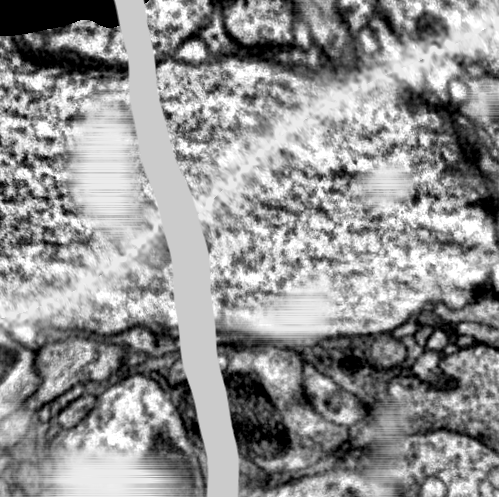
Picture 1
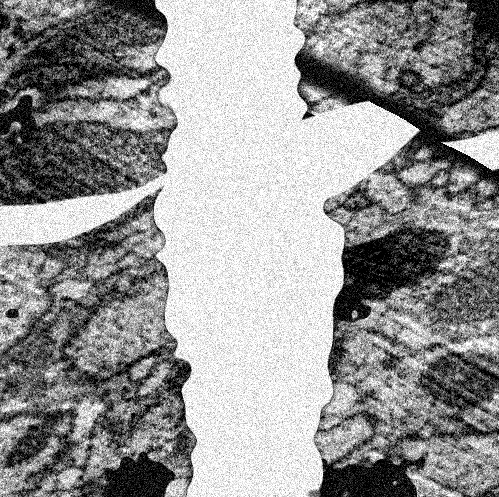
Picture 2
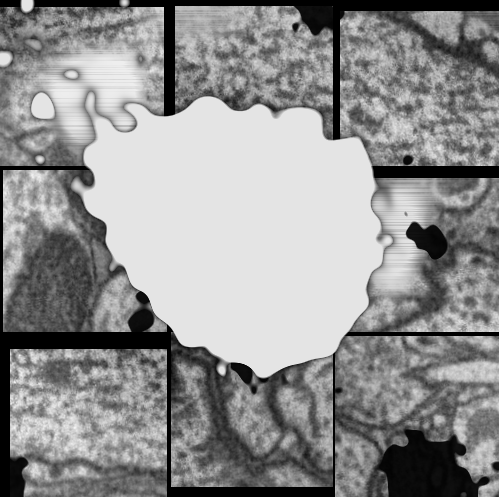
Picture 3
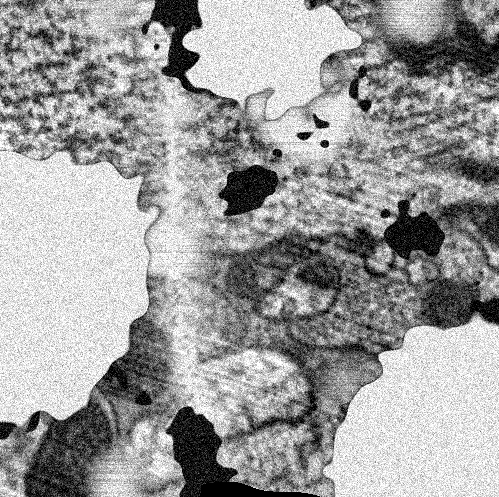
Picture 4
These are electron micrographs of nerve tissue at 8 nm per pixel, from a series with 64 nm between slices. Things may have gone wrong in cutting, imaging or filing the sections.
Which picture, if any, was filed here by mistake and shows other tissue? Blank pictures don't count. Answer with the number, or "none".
2

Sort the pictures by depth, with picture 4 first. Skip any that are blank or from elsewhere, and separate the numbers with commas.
4, 3, 1

